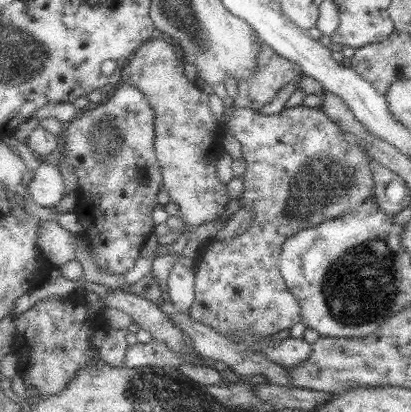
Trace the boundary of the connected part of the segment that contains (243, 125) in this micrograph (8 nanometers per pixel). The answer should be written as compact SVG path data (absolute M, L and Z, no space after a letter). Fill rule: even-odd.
M300 104L272 115L261 114L250 108L238 108L228 118L226 130L232 139L239 140L241 144L240 156L247 165L243 176L245 183L241 207L252 209L254 218L242 234L226 239L214 238L204 243L200 249L197 283L194 283L196 301L189 314L236 342L238 335L254 333L256 337L268 337L301 322L300 302L290 291L279 265L284 243L290 236L306 228L366 203L370 196L376 195L376 181L366 147L360 148L346 141L342 128L332 121L322 107L312 108Z

